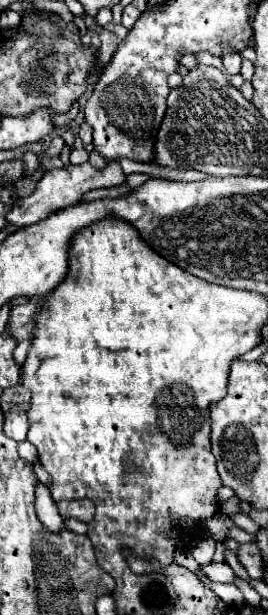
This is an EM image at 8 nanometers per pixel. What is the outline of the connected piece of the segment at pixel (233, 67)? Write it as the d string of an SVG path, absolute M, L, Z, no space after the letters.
M239 53L227 54L222 58L223 65L230 75L240 72L242 58Z

